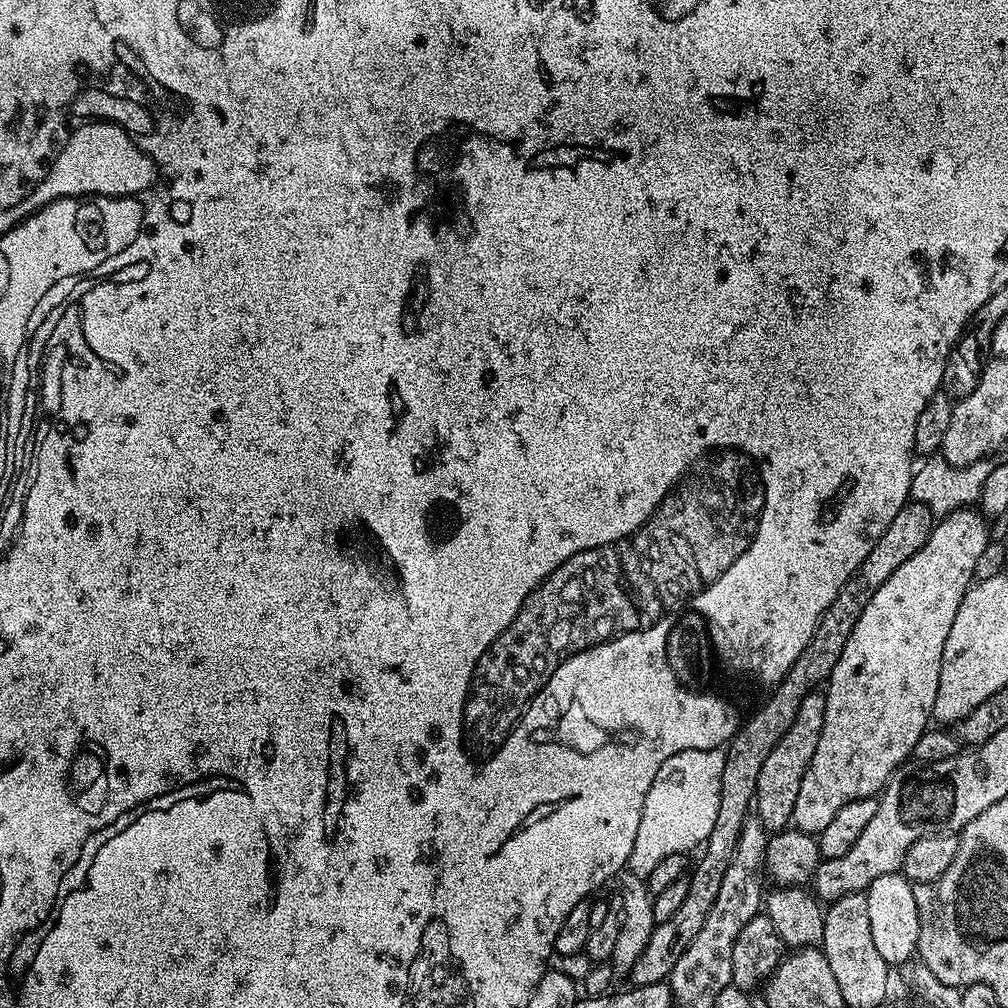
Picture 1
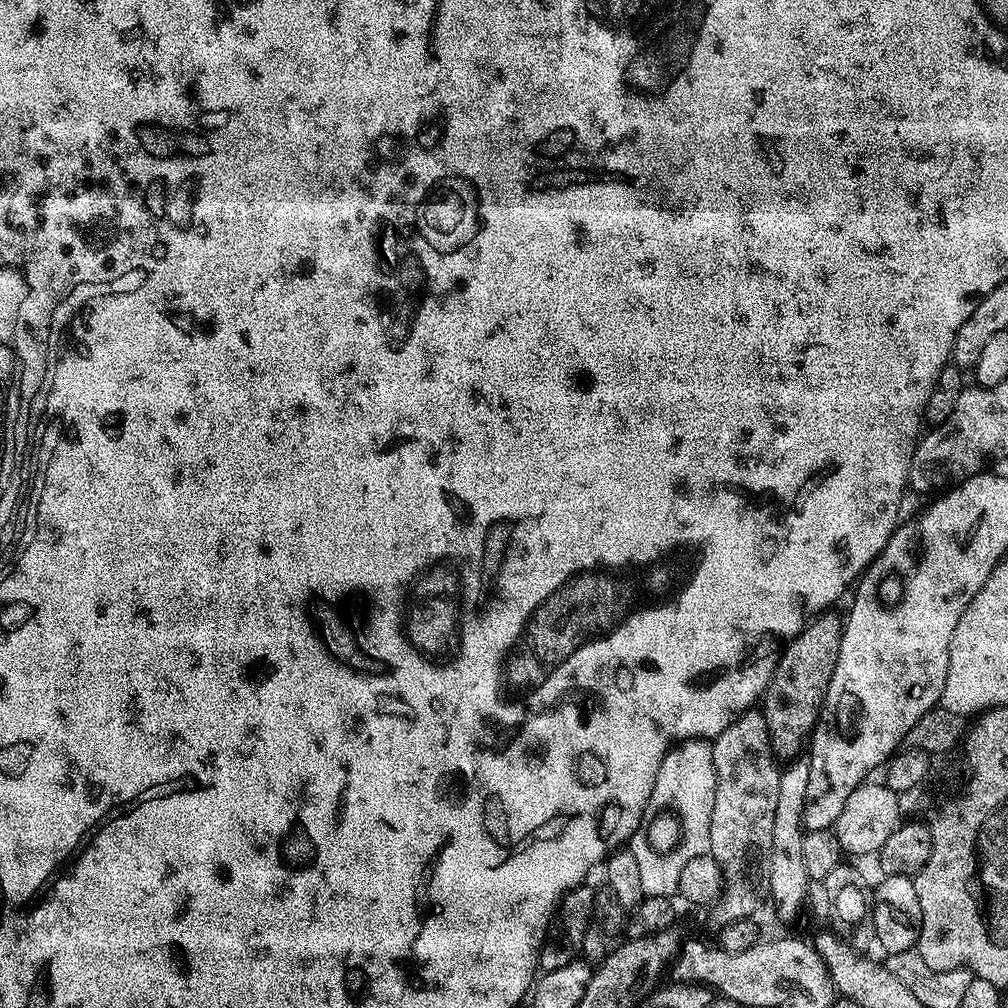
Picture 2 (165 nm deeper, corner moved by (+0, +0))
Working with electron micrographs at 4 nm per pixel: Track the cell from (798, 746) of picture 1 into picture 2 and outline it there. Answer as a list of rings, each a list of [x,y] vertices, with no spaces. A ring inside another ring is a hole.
[[[829,610],[809,620],[803,630],[784,645],[778,666],[762,697],[772,755],[781,761],[791,762],[803,753],[800,752],[803,748],[805,751],[816,721],[820,719],[820,709],[824,707],[824,695],[838,662],[840,639],[844,633],[841,617],[834,613]]]

